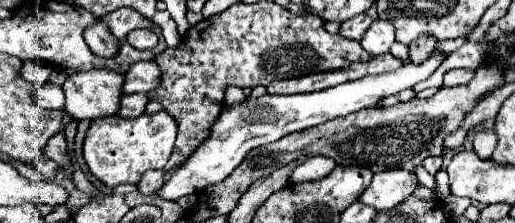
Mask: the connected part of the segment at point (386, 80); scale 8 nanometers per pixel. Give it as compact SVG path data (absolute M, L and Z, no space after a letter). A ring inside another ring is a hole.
M437 50L429 56L429 60L423 60L423 64L415 62L403 62L401 68L395 72L383 72L379 76L365 76L359 80L351 80L345 84L339 84L335 88L327 88L323 92L309 92L309 94L291 94L291 96L279 96L279 94L263 94L257 98L245 98L239 104L223 106L219 120L211 124L211 132L199 148L171 174L171 178L163 184L163 188L157 192L159 198L165 200L177 200L181 196L199 194L207 186L213 186L217 182L223 182L247 156L247 152L275 142L287 134L313 128L317 124L323 124L327 120L347 116L351 112L357 112L361 108L377 106L377 102L385 96L397 94L405 88L413 88L417 82L429 78L441 62L447 58L447 52Z

